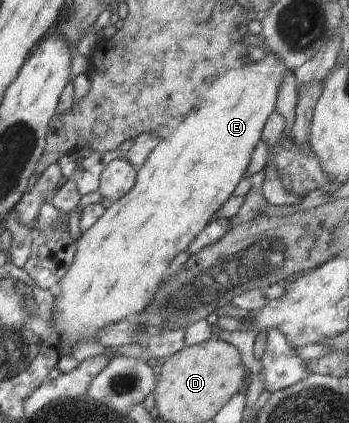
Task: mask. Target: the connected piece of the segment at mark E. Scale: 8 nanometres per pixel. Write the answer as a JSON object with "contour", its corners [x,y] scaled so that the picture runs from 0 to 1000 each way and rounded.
{"contour":[[[768,118],[745,147],[716,147],[682,165],[636,170],[579,227],[573,251],[533,274],[487,326],[456,333],[424,366],[418,383],[393,402],[378,449],[304,494],[269,534],[235,548],[206,624],[166,662],[163,683],[152,690],[149,780],[166,790],[160,823],[172,846],[206,842],[206,818],[218,818],[218,809],[246,799],[275,804],[281,785],[309,766],[401,742],[436,719],[441,695],[470,671],[487,619],[513,598],[539,591],[544,572],[613,518],[630,487],[665,463],[696,423],[728,348],[748,331],[756,293],[788,260],[802,199],[831,170],[814,161],[814,147]]]}

